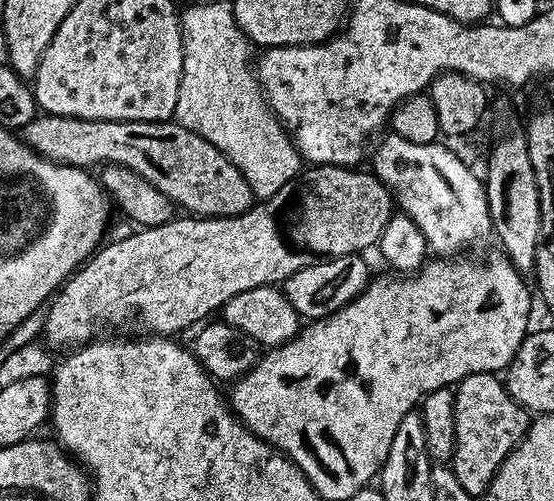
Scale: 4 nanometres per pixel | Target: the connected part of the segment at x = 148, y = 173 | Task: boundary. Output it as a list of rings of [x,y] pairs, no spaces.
[[[37,115],[21,130],[22,140],[27,146],[36,149],[42,157],[56,161],[59,165],[76,165],[78,169],[120,165],[129,167],[129,171],[137,171],[157,191],[161,191],[170,201],[174,201],[180,210],[196,217],[236,217],[251,208],[253,194],[249,183],[241,175],[239,168],[230,161],[213,143],[201,139],[193,131],[181,127],[174,120],[170,121],[90,121],[89,119],[73,119],[72,117],[53,117]]]

